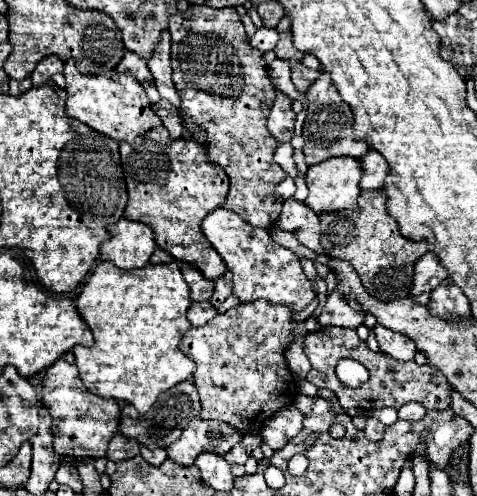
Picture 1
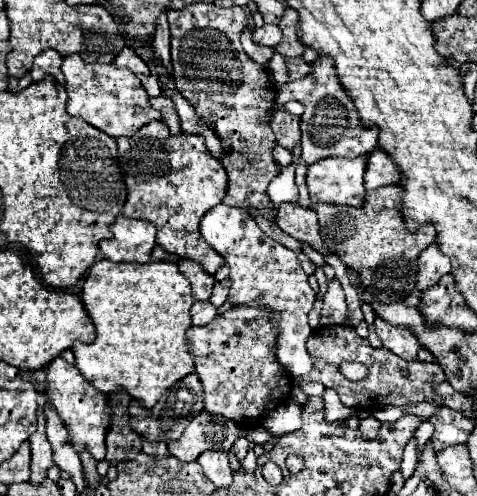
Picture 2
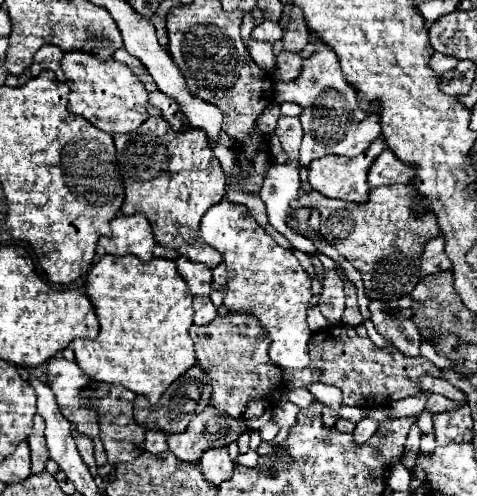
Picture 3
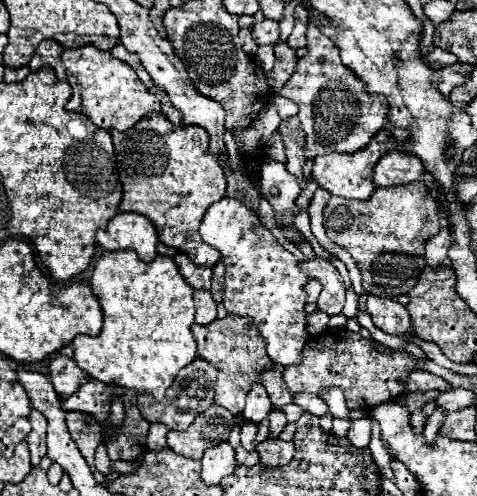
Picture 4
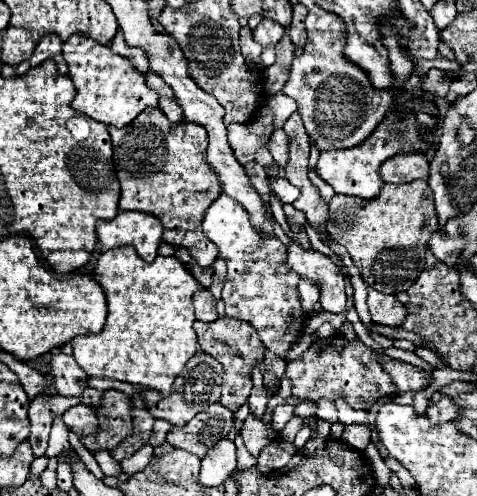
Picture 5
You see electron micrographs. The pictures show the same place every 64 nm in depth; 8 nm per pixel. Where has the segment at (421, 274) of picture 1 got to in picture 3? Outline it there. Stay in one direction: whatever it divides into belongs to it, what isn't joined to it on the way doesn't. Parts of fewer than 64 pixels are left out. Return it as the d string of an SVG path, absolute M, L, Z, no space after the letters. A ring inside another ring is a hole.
M438 236L434 240L430 240L422 252L422 264L420 264L420 272L422 272L422 278L426 276L432 276L432 274L438 274L438 272L444 272L444 270L450 270L450 260L444 252L444 238Z

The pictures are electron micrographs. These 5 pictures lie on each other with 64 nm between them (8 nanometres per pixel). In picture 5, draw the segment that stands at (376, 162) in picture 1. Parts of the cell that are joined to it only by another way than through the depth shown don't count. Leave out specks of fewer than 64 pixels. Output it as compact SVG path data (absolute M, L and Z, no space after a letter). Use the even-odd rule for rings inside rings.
M396 154L380 166L380 178L382 182L390 182L390 184L414 182L418 178L426 180L428 168L430 164L424 154Z

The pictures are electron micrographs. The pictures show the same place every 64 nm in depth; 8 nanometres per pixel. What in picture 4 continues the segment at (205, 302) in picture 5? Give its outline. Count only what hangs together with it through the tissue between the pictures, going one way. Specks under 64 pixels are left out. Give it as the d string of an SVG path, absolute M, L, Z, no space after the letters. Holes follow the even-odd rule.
M206 290L194 292L194 306L196 306L196 324L210 324L216 320L216 302L212 300L212 294Z

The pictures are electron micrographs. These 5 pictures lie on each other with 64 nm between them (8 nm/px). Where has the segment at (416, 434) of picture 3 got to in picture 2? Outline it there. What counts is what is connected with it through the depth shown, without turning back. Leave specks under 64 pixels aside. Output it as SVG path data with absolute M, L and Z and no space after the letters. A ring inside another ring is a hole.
M412 438L404 450L404 460L402 460L402 466L400 466L400 472L404 476L404 480L408 480L416 470L416 440Z

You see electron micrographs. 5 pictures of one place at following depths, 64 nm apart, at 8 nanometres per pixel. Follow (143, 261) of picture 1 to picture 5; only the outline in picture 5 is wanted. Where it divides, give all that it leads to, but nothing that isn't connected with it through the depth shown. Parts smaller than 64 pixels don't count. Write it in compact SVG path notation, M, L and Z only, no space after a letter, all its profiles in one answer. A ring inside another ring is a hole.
M118 212L112 220L96 226L102 250L116 246L134 246L144 262L152 262L158 256L162 240L162 224L158 218L142 212Z

